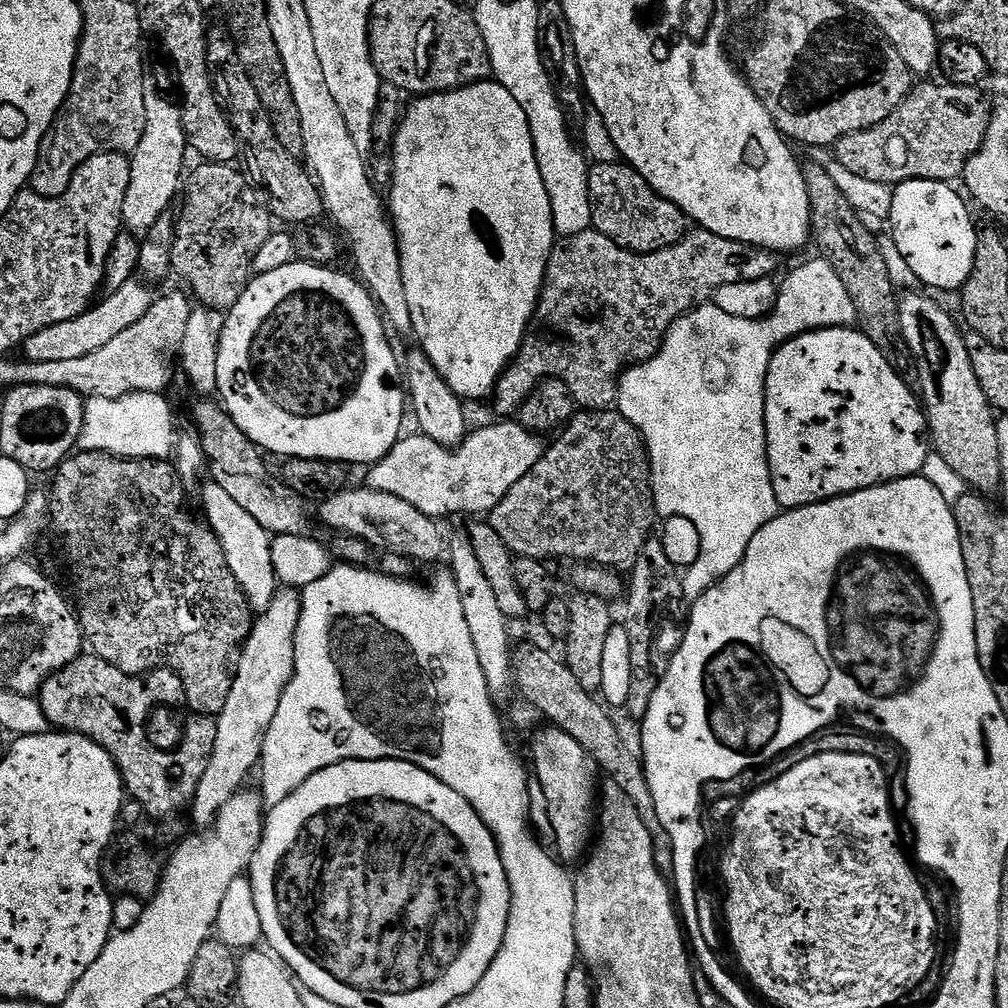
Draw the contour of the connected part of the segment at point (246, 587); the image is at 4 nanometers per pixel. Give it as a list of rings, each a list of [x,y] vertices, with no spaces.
[[[211,482],[205,484],[200,492],[200,500],[204,503],[203,519],[218,538],[222,554],[226,554],[226,566],[230,566],[230,574],[234,574],[238,586],[244,591],[248,607],[256,614],[265,612],[278,591],[276,571],[272,566],[273,537],[265,528],[258,526],[257,520],[246,514],[246,510],[242,510],[242,506],[238,506],[238,502],[222,490],[222,486]]]

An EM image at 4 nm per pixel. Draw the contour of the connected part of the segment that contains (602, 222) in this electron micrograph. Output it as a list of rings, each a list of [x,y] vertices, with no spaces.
[[[592,164],[588,169],[588,197],[592,211],[592,228],[606,234],[618,246],[629,248],[632,252],[657,252],[674,246],[689,231],[690,221],[680,207],[662,198],[648,185],[646,178],[638,174],[629,164]]]

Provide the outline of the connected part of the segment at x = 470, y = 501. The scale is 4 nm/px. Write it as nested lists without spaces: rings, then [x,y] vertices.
[[[496,422],[489,428],[469,431],[458,448],[443,448],[434,438],[423,434],[405,435],[397,440],[388,453],[367,469],[367,487],[382,490],[386,494],[394,494],[394,498],[402,498],[402,502],[410,502],[422,514],[433,518],[441,518],[447,512],[484,512],[491,513],[498,502],[534,465],[540,461],[546,447],[545,441],[535,432],[527,432],[519,422]]]

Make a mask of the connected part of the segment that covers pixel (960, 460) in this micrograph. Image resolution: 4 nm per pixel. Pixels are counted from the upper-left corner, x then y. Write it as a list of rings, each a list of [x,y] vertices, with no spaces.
[[[912,292],[909,296],[901,295],[899,301],[902,334],[916,360],[916,374],[931,447],[945,459],[950,470],[954,470],[965,481],[969,489],[980,494],[996,492],[1001,487],[996,429],[998,420],[986,394],[982,394],[982,386],[978,386],[974,366],[970,366],[970,354],[966,350],[965,333],[960,332],[961,325],[956,325],[951,314],[928,296]]]

